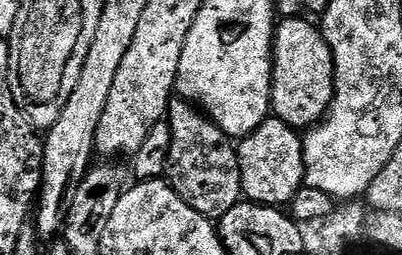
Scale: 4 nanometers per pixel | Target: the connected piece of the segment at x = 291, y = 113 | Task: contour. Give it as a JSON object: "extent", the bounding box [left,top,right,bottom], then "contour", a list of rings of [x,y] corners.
{"extent":[271,16,334,132],"contour":[[[298,16],[278,21],[273,39],[271,110],[297,132],[301,132],[304,126],[317,126],[326,117],[334,94],[332,50],[322,31],[308,20],[308,17]]]}

